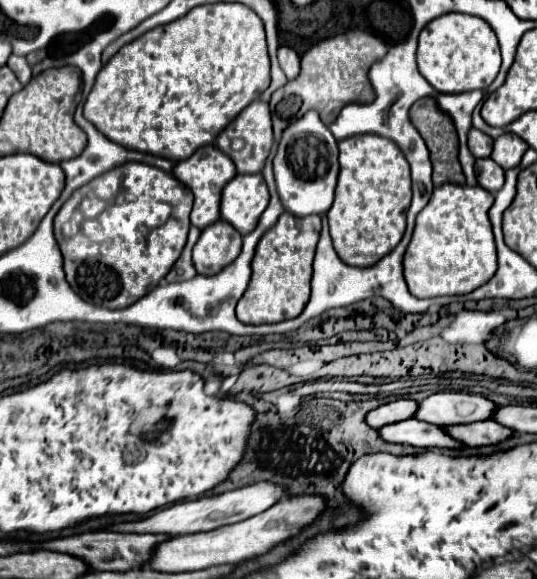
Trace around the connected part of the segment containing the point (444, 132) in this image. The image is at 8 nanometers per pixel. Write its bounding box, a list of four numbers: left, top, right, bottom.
[410,97,464,185]

